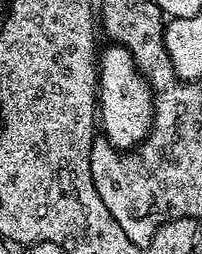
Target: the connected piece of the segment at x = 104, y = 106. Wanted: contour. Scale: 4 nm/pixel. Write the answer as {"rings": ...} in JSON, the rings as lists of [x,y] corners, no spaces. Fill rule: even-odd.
{"rings":[[[107,44],[107,49],[101,50],[98,59],[98,109],[100,110],[100,127],[106,131],[105,138],[117,149],[129,151],[150,134],[150,126],[154,124],[154,92],[150,84],[138,70],[134,56],[122,45]]]}

